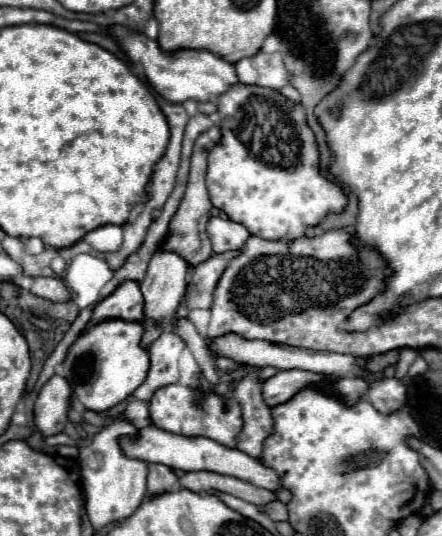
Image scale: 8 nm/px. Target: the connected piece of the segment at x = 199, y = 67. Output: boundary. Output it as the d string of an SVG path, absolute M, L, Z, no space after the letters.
M115 25L111 27L113 37L117 39L117 43L123 47L123 51L131 57L131 61L143 63L145 75L149 79L149 83L153 85L153 89L167 101L171 103L183 103L187 99L199 101L199 103L207 103L207 101L215 101L221 93L225 93L227 89L231 89L233 85L239 83L239 77L235 73L235 65L223 61L221 57L209 53L209 51L191 51L191 49L181 49L177 53L163 53L157 45L157 41L147 39L143 33L131 31L127 27Z

